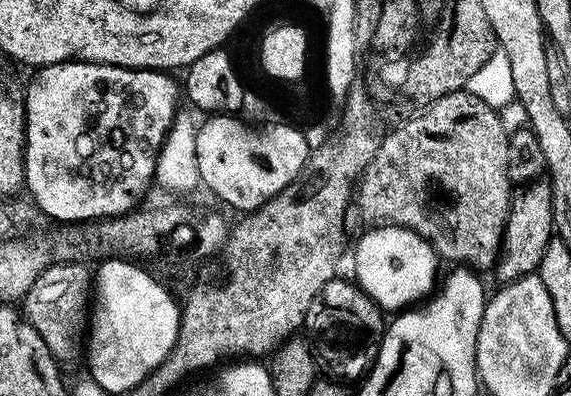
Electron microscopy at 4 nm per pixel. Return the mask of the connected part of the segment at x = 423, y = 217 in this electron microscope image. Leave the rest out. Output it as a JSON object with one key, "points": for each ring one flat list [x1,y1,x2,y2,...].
{"points":[[458,91,448,93,439,98,435,103,431,103,422,113,415,117,410,117,398,129,390,128,385,134,383,143,379,151,375,151,375,159,367,163,365,170,355,186,355,213,358,213,369,227,379,225,398,225,404,229,410,229,418,233,424,241,428,241,437,252,438,258,449,261,457,261,462,266,468,267,474,271,481,269,492,270,496,266,501,256,501,240,505,234,505,224,509,218,509,207,511,204,511,192,509,193,509,182,511,176,508,171,508,149,510,134,505,132,503,124,500,122,499,112,491,108,490,105,483,103,474,93,468,91]]}

